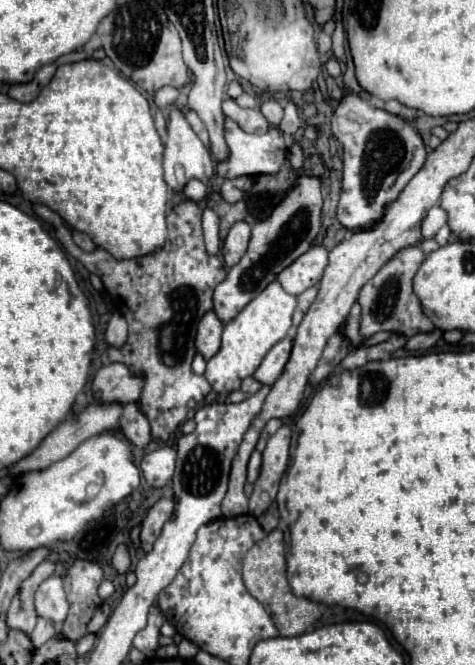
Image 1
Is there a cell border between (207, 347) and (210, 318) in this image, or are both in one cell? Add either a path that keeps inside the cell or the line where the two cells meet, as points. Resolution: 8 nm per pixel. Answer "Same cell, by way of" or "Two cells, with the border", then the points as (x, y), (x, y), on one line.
Same cell, by way of (216, 336)

